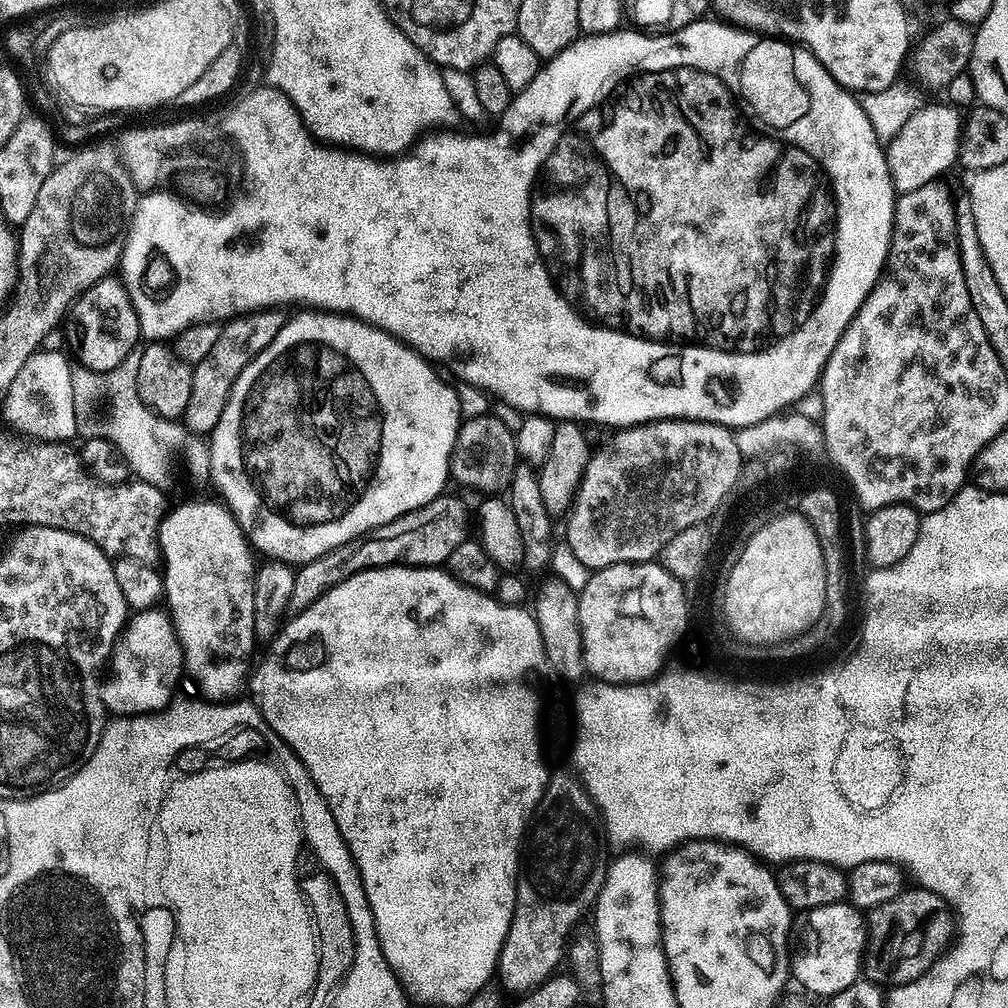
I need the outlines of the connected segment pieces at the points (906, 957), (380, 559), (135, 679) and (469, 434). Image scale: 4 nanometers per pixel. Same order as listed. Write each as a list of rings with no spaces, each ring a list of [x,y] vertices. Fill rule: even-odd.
[[[919,886],[907,887],[890,902],[882,902],[882,906],[867,913],[866,919],[869,945],[862,972],[881,986],[905,984],[918,978],[933,960],[944,955],[958,932],[958,921],[948,903],[938,894]],[[927,952],[928,956],[924,956]],[[900,967],[904,967],[901,972],[896,969]]]
[[[442,494],[386,526],[378,526],[367,536],[346,542],[308,564],[298,568],[298,600],[307,606],[315,602],[326,590],[338,582],[350,578],[355,572],[365,572],[367,568],[388,568],[392,564],[407,564],[410,568],[435,568],[447,565],[451,552],[469,539],[468,508],[456,496]]]
[[[160,606],[141,608],[129,615],[120,639],[116,641],[116,649],[112,652],[110,661],[110,671],[107,673],[103,687],[104,703],[117,717],[145,716],[148,712],[161,712],[172,703],[177,695],[176,687],[179,686],[180,679],[185,676],[184,645],[181,643],[180,635],[176,633],[171,615]]]
[[[472,416],[463,421],[452,451],[450,476],[480,494],[496,494],[507,489],[512,471],[518,463],[516,437],[496,416]]]

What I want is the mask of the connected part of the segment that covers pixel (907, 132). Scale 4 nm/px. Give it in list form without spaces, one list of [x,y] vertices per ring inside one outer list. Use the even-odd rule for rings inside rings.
[[[925,103],[923,107],[911,114],[902,130],[894,136],[893,140],[886,145],[886,155],[888,157],[888,169],[892,184],[896,187],[897,193],[918,190],[918,186],[926,186],[933,183],[948,167],[957,163],[960,155],[960,145],[962,141],[962,115],[956,108],[951,108],[948,104]]]

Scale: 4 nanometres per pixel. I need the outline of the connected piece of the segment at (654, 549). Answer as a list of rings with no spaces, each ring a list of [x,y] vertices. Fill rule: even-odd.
[[[677,418],[674,420],[651,420],[649,424],[634,424],[631,428],[622,428],[611,433],[613,436],[601,446],[600,449],[593,451],[588,457],[586,468],[581,474],[580,483],[577,485],[572,495],[572,502],[566,509],[568,521],[564,524],[563,543],[572,551],[574,559],[587,570],[605,568],[615,564],[647,564],[655,561],[660,555],[659,546],[668,540],[674,532],[684,528],[685,524],[690,524],[698,520],[705,513],[712,510],[712,507],[720,496],[724,495],[725,488],[732,483],[733,476],[736,476],[737,455],[736,455],[736,436],[733,429],[724,428],[720,424],[711,424],[705,420],[685,420]]]

